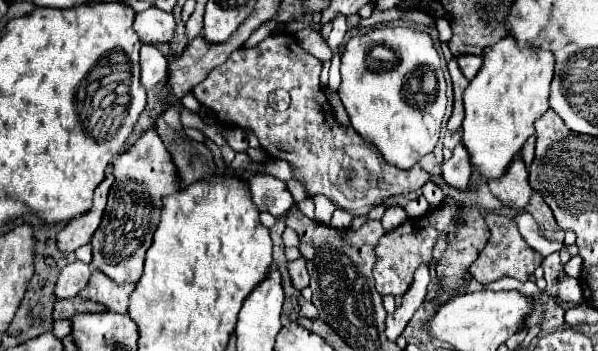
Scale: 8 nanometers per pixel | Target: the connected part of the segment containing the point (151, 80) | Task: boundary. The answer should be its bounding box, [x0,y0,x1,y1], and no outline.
[140,45,166,89]

